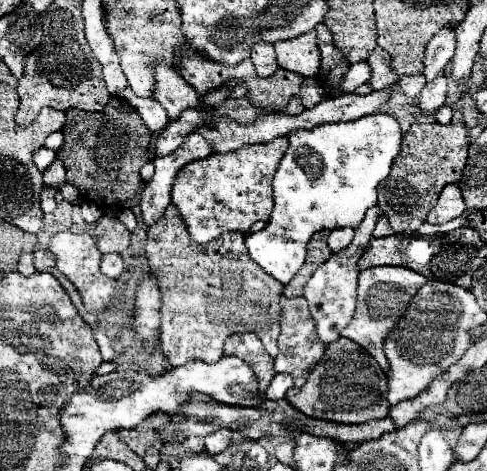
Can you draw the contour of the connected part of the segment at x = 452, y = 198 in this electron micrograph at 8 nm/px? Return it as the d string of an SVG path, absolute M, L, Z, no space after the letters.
M446 185L438 197L438 203L434 209L428 213L426 221L440 225L446 221L452 221L464 213L464 199L458 189L458 185Z

